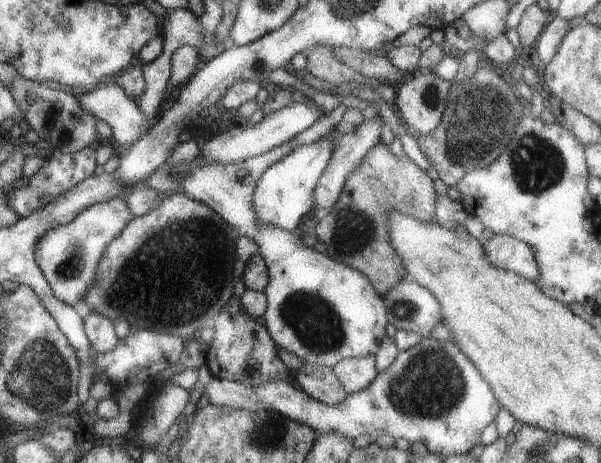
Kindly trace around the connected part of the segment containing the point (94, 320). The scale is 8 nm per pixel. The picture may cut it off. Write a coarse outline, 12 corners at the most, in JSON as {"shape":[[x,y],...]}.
{"shape":[[95,311],[82,318],[90,348],[107,352],[118,338],[112,322]]}

